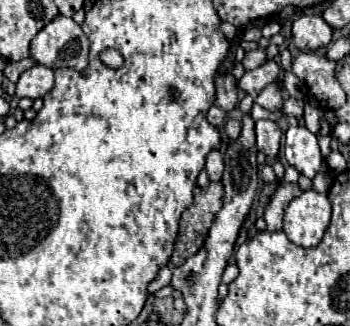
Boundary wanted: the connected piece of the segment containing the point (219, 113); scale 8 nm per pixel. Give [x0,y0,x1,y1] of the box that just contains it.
[207,107,227,127]

